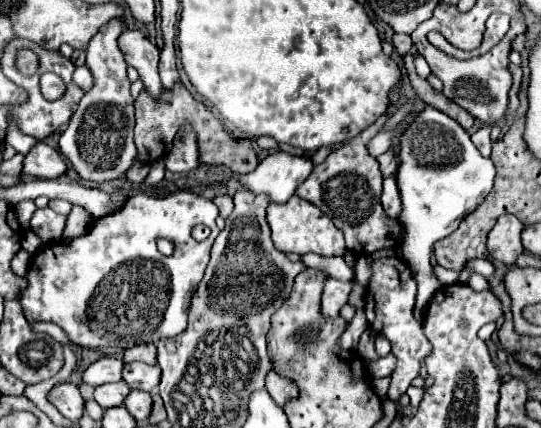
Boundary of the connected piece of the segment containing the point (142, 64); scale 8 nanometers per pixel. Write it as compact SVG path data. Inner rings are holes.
M124 30L118 38L118 46L120 46L128 66L134 66L138 70L146 92L154 100L160 98L164 92L164 86L158 76L160 50L140 30Z

